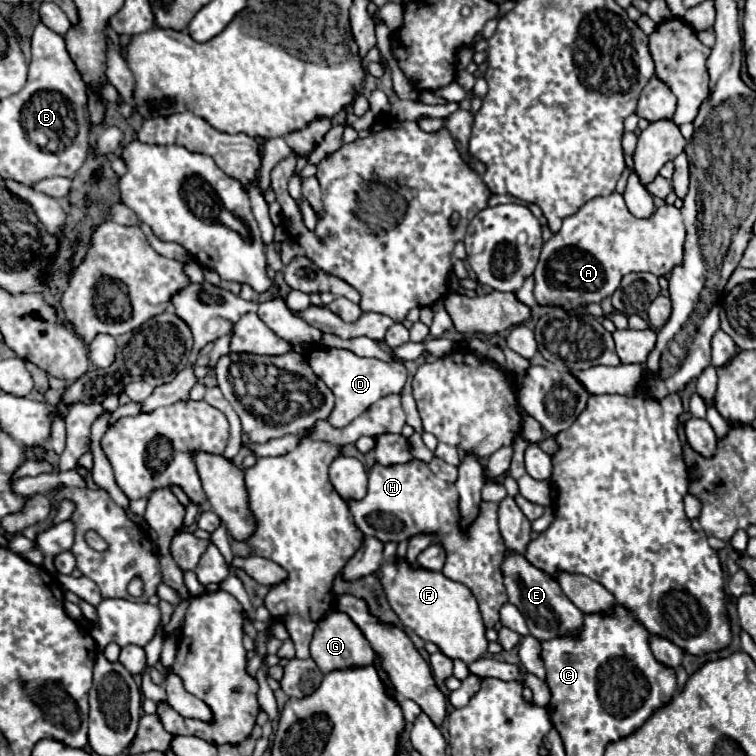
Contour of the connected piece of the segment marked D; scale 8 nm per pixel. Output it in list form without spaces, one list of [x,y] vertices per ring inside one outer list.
[[[312,347],[306,353],[306,361],[310,363],[310,369],[314,371],[314,375],[318,375],[336,397],[334,411],[328,417],[328,423],[332,427],[346,427],[356,417],[360,417],[370,405],[374,405],[378,399],[392,395],[392,393],[400,393],[406,383],[406,377],[408,377],[404,363],[398,359],[394,359],[390,363],[380,361],[380,359],[366,359],[366,357],[358,357],[356,353],[352,353],[348,349]]]

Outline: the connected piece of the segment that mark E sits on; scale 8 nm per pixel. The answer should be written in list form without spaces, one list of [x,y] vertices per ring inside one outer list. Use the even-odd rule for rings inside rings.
[[[506,551],[504,561],[500,563],[500,569],[504,575],[508,601],[520,609],[530,633],[536,639],[544,641],[544,639],[552,639],[566,633],[576,633],[582,627],[582,611],[564,595],[558,581],[546,575],[542,569],[534,567],[522,553]]]

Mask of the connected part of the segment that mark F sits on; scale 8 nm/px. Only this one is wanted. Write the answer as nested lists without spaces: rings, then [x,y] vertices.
[[[390,559],[378,569],[382,591],[400,623],[412,629],[424,641],[438,645],[438,649],[450,659],[472,663],[486,653],[488,641],[484,637],[484,623],[478,611],[478,603],[468,587],[444,577],[440,571],[426,571],[414,567],[406,559]]]

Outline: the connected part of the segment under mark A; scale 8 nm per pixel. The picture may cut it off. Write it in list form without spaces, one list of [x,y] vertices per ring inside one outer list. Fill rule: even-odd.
[[[610,193],[608,197],[598,197],[582,205],[574,215],[568,215],[558,233],[544,243],[540,261],[536,265],[534,277],[534,297],[540,305],[558,305],[564,309],[586,307],[590,303],[600,303],[612,295],[626,273],[632,271],[650,271],[654,275],[666,275],[676,265],[682,263],[682,245],[684,245],[684,223],[680,209],[674,205],[662,205],[650,219],[638,219],[628,210],[622,195]]]

